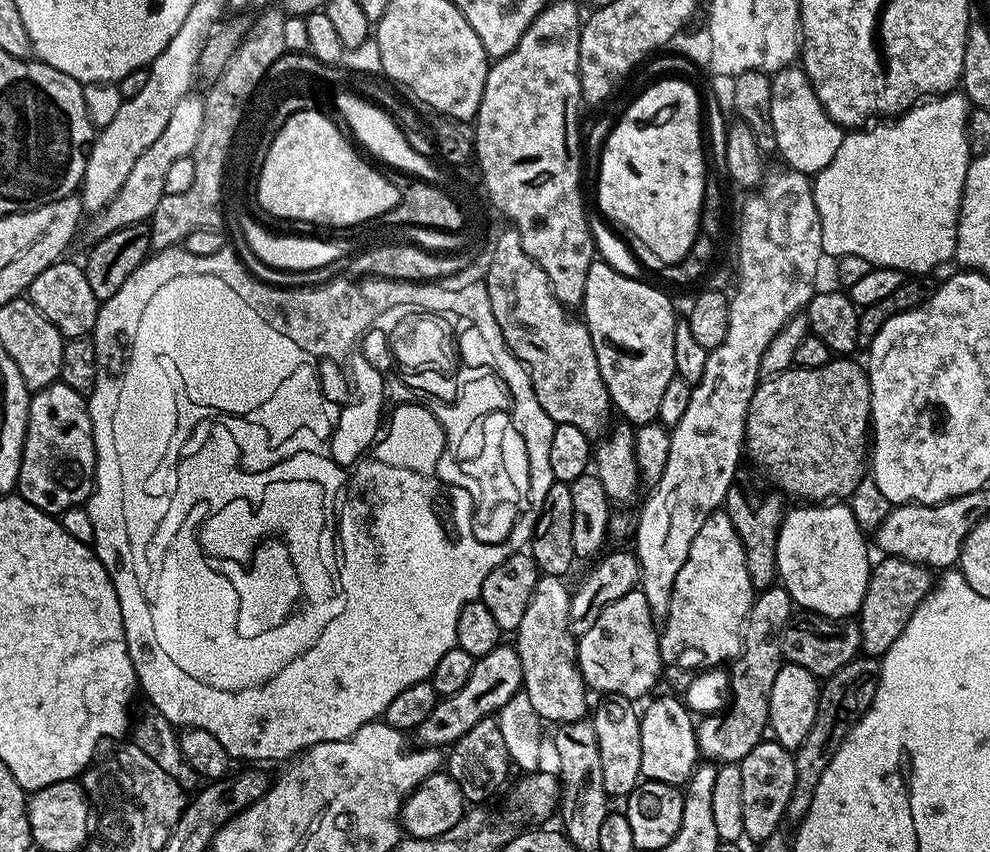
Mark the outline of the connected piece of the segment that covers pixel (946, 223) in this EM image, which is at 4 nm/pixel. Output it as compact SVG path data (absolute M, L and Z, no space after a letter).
M953 90L925 99L887 122L849 131L843 137L833 160L815 174L812 186L822 226L822 246L829 257L858 255L871 266L896 268L905 274L924 274L920 272L928 272L955 257L960 199L964 196L968 165L974 159L969 111L969 101Z

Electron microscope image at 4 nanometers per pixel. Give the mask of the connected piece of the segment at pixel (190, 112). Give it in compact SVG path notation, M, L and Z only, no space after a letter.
M189 94L184 97L178 106L174 106L174 114L170 114L170 123L166 130L162 130L162 135L134 162L134 170L130 170L130 175L126 177L126 182L122 182L113 192L112 201L101 210L96 216L96 221L92 224L93 237L109 236L111 232L122 230L131 224L143 224L151 221L154 210L158 202L162 202L165 196L166 173L170 171L170 165L178 162L178 158L191 156L198 146L198 134L202 134L202 122L204 121L203 99Z

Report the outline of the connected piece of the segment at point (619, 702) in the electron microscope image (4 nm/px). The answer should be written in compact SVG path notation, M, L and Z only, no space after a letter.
M605 695L600 705L595 705L590 721L597 736L598 755L601 759L602 782L609 797L627 797L640 783L642 742L640 741L640 712L633 701L624 696Z

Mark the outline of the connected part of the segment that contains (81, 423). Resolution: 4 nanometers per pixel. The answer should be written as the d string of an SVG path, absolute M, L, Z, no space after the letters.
M59 382L39 389L28 401L28 425L16 479L18 495L38 510L59 514L81 507L96 483L93 413L83 395Z

